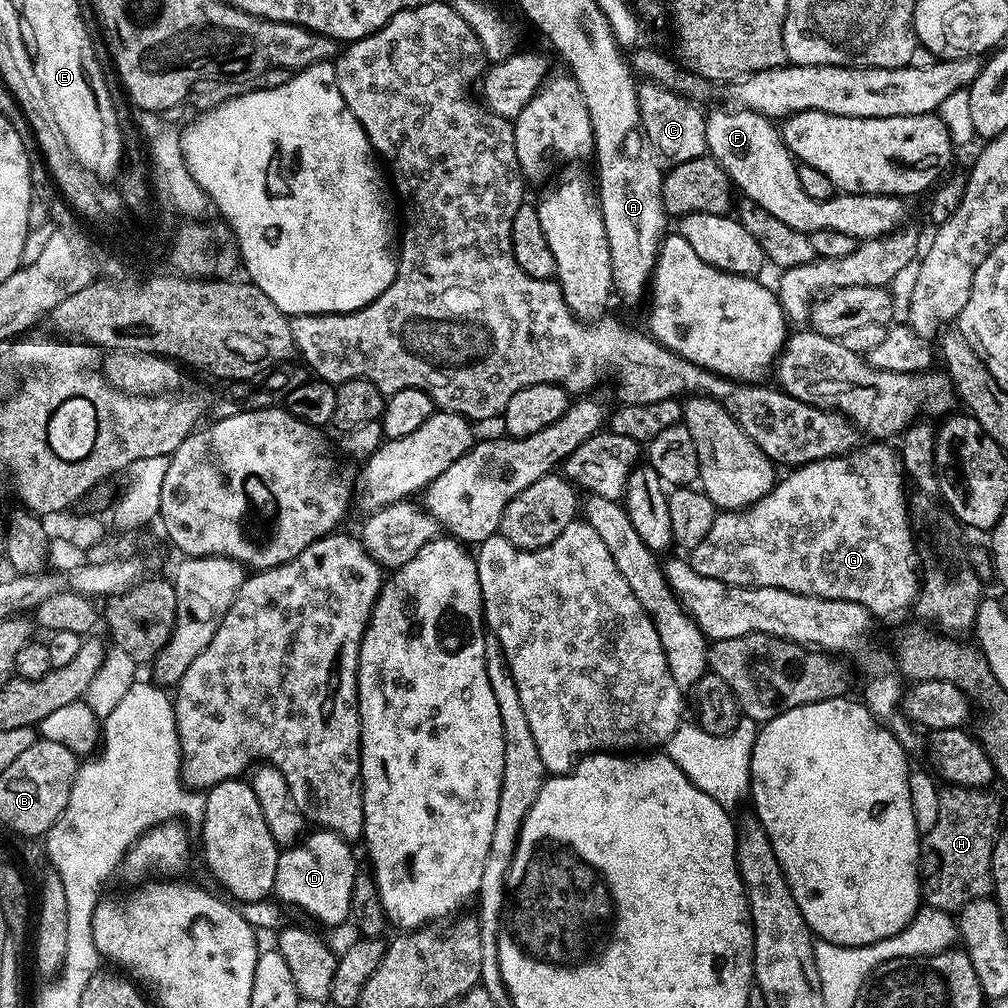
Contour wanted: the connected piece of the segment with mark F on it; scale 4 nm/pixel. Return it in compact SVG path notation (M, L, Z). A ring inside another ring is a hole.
M737 107L736 112L716 108L705 115L707 155L726 170L735 191L745 200L758 202L762 210L774 214L778 222L786 222L790 230L839 230L850 234L857 242L872 240L895 232L905 223L908 208L899 196L854 196L837 194L828 200L810 198L798 182L798 164L792 151L784 144L781 129L769 117Z

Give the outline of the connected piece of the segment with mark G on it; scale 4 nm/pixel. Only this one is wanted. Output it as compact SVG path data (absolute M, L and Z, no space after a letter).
M868 442L868 445L866 444L867 443L848 452L845 456L835 456L834 458L826 458L825 460L811 460L810 463L806 465L793 467L791 471L789 471L792 472L789 476L781 475L779 479L777 479L776 486L772 489L772 492L763 496L758 502L754 502L751 508L727 513L726 519L728 519L728 524L724 524L724 522L717 523L714 529L714 538L698 542L698 546L694 549L693 555L696 557L691 557L690 560L692 569L706 578L714 578L715 580L721 580L727 584L737 584L743 588L781 588L782 590L790 590L794 594L810 594L811 596L817 596L818 598L834 598L835 600L845 600L846 602L858 603L858 605L867 608L871 615L876 618L879 618L879 616L888 616L891 612L896 612L899 608L906 607L907 604L909 607L909 605L915 601L916 594L920 590L920 573L922 568L918 563L918 541L912 531L912 522L908 514L909 501L906 499L906 496L904 500L904 482L906 483L906 476L902 471L901 458L895 447L893 447L893 449L887 448L889 445L884 442Z

